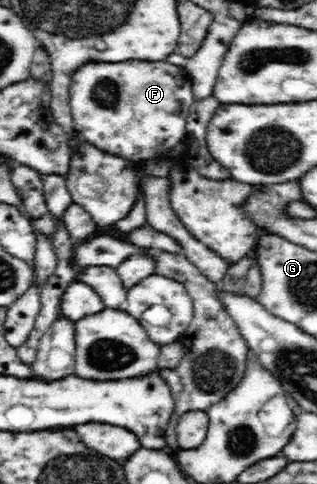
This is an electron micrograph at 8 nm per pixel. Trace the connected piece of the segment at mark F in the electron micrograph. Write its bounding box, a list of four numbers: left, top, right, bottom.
[70,61,195,163]

